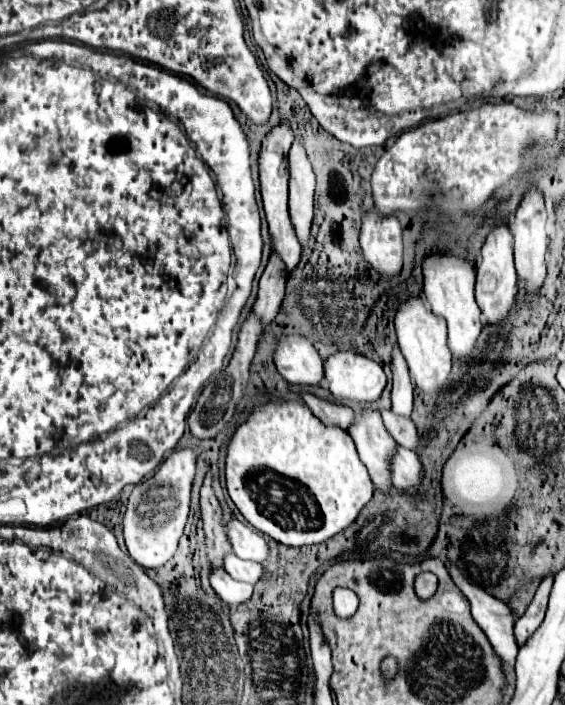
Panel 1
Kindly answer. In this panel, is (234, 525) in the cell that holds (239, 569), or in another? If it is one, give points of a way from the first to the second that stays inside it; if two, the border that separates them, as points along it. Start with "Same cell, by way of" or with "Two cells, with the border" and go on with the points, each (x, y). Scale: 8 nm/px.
Two cells, with the border (233, 553), (235, 553), (241, 560), (262, 563)

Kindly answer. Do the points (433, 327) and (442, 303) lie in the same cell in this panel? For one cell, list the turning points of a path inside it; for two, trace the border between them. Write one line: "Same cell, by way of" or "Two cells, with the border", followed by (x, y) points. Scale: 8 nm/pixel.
Two cells, with the border (423, 295), (426, 303), (430, 305), (432, 313), (436, 314), (436, 317), (443, 318), (446, 322), (448, 330), (447, 346), (451, 351), (454, 361)

